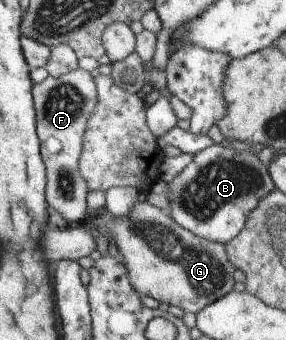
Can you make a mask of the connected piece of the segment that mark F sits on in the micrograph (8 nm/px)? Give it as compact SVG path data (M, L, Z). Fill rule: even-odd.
M80 68L57 78L47 75L42 83L32 85L36 135L40 141L42 163L46 167L46 201L69 225L80 225L88 215L85 204L87 185L81 178L78 158L86 122L94 109L96 98L93 78Z

